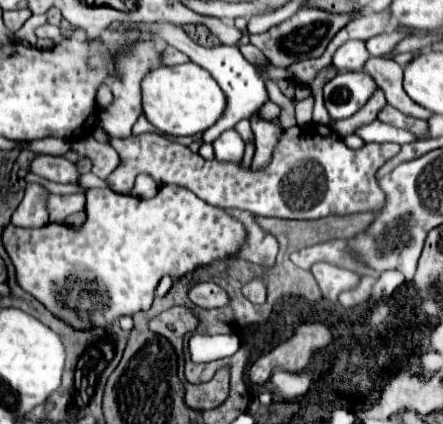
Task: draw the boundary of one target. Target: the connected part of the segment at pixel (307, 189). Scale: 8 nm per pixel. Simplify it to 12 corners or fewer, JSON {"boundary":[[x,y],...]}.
{"boundary":[[283,130],[271,162],[205,160],[161,134],[107,140],[139,172],[217,208],[325,218],[381,208],[399,144]]}

